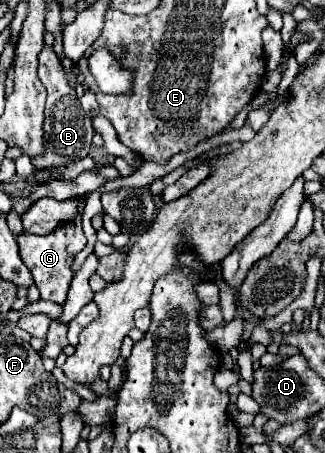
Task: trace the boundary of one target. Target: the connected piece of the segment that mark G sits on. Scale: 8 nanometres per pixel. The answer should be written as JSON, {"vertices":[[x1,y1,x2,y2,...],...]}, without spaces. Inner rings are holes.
{"vertices":[[80,215,76,217,76,221,58,227,54,233,46,237,16,237,16,241,20,247,20,257,24,265,30,269,34,283,40,289,40,297,62,305,66,301,66,293,72,281,72,271,70,271,72,257,86,247,86,235,80,225]]}

